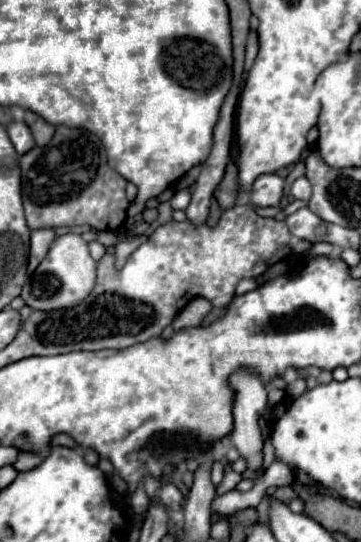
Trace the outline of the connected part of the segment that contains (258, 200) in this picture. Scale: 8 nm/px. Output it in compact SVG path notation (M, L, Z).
M263 174L255 180L251 202L255 206L277 206L283 196L283 178L277 174Z

